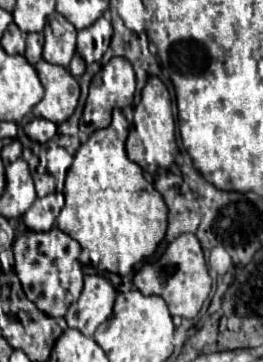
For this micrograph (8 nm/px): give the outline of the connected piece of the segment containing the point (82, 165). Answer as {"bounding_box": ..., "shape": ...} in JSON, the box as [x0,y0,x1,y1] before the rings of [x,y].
{"bounding_box":[57,109,167,275],"shape":[[[121,109],[113,111],[113,121],[109,127],[95,131],[87,143],[83,143],[73,159],[71,169],[67,171],[65,179],[65,207],[63,207],[57,217],[57,225],[61,231],[71,235],[75,241],[81,245],[81,257],[79,261],[83,265],[95,265],[103,271],[127,275],[135,263],[141,259],[149,257],[159,241],[165,237],[165,227],[167,227],[167,205],[163,197],[155,191],[153,183],[143,179],[143,171],[137,163],[129,161],[125,144],[129,134],[129,122]]]}

